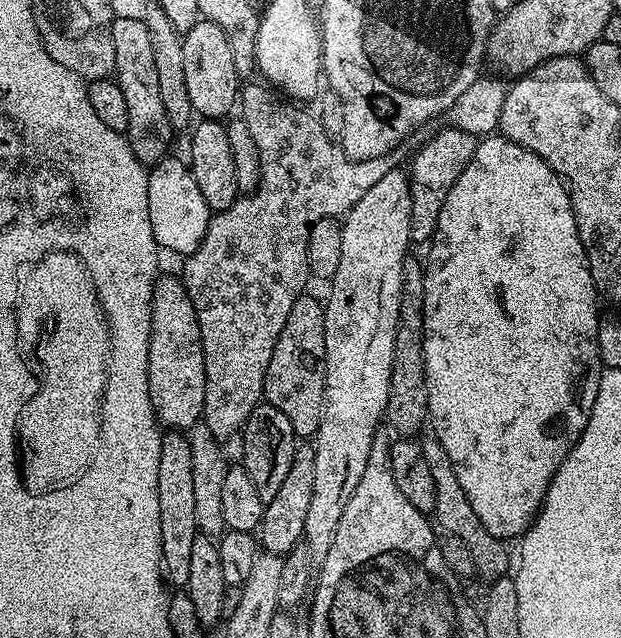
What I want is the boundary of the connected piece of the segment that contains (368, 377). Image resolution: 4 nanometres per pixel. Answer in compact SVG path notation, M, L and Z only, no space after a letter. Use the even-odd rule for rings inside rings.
M402 168L389 171L361 195L359 202L342 218L341 263L334 277L330 278L331 298L325 301L325 359L327 374L323 380L323 414L321 427L313 438L315 462L313 463L313 499L309 502L309 515L305 515L303 541L311 560L321 563L333 547L333 535L337 535L337 523L345 512L349 495L357 491L365 463L369 459L369 447L387 412L389 383L393 367L393 343L397 339L399 322L399 296L401 295L401 267L409 255L411 178Z

